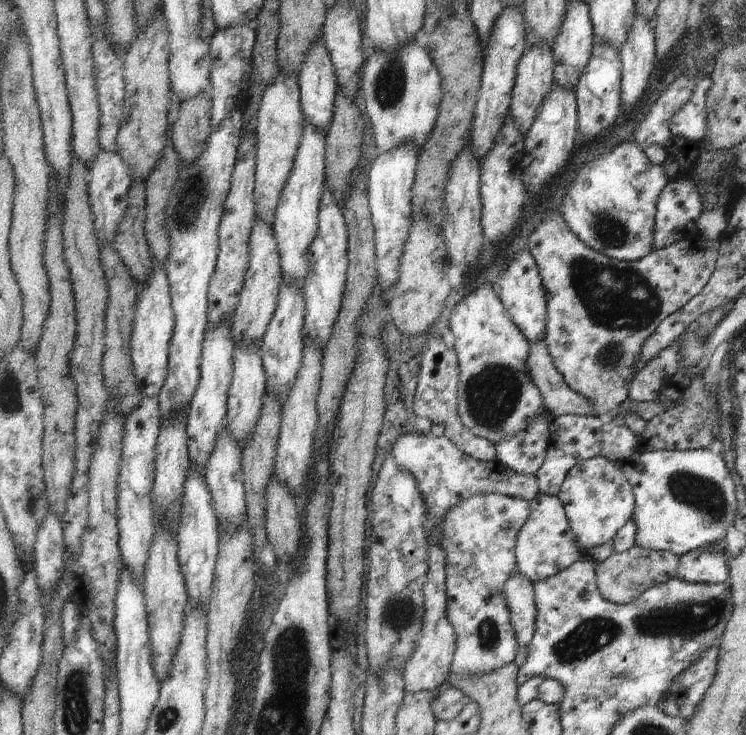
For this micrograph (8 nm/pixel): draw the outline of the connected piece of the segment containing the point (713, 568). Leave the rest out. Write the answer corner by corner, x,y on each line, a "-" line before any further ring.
705,545
683,553
675,577
690,583
725,583
729,576
723,550

